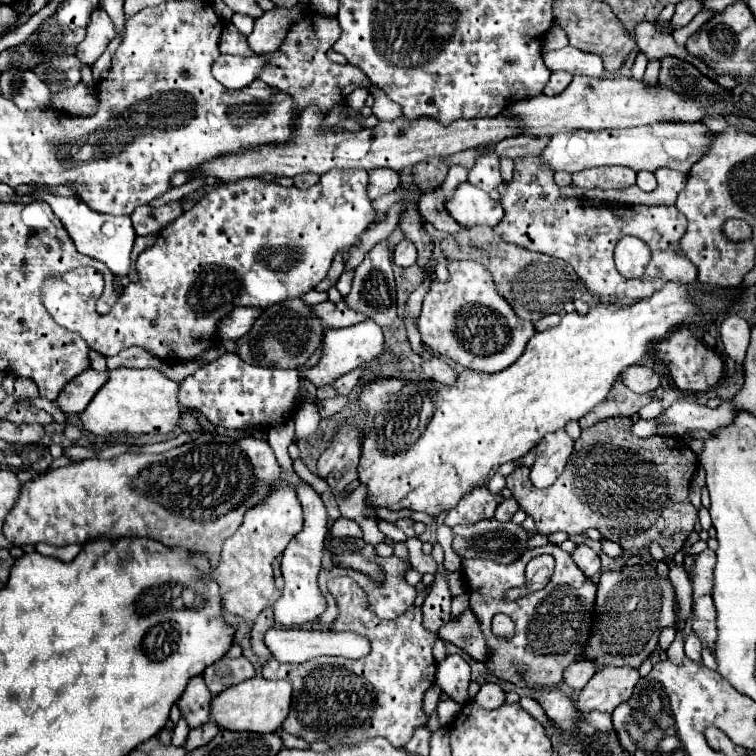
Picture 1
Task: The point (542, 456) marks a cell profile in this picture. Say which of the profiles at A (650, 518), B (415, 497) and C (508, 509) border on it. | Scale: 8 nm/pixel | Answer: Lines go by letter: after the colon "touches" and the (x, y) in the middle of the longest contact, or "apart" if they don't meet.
A: touches (556, 477)
B: touches (546, 435)
C: apart

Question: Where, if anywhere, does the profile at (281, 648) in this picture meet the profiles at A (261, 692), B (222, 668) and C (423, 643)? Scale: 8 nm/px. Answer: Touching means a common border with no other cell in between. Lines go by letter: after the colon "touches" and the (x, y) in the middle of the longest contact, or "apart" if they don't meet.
A: apart
B: apart
C: touches (332, 655)

